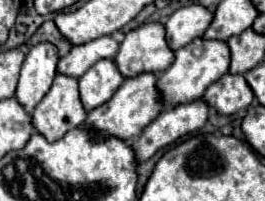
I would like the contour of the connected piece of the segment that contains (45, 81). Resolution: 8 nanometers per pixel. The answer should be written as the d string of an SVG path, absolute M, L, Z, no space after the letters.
M44 41L36 43L30 53L24 59L22 73L18 79L16 99L28 107L28 111L34 111L34 107L42 101L42 97L50 91L54 79L56 79L56 65L58 65L58 47Z

